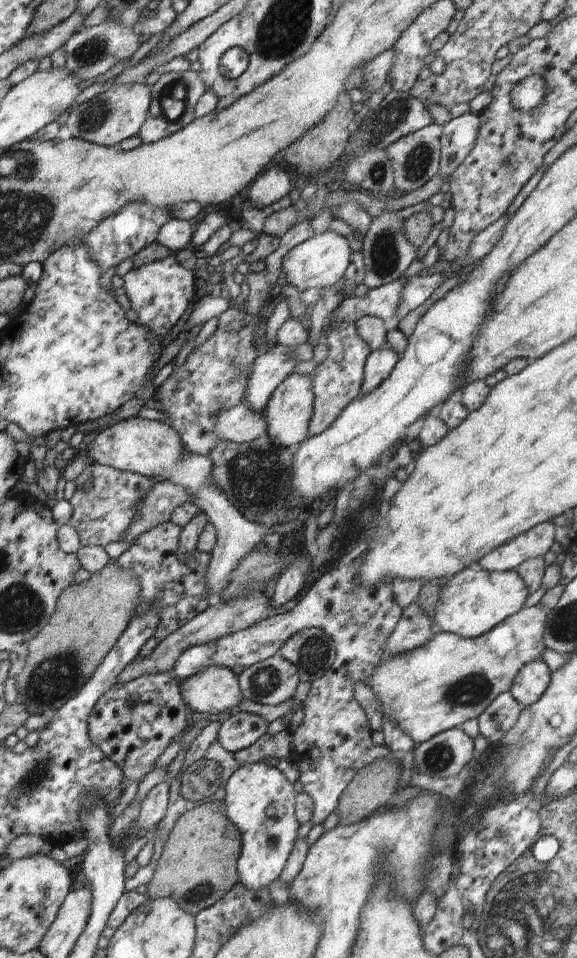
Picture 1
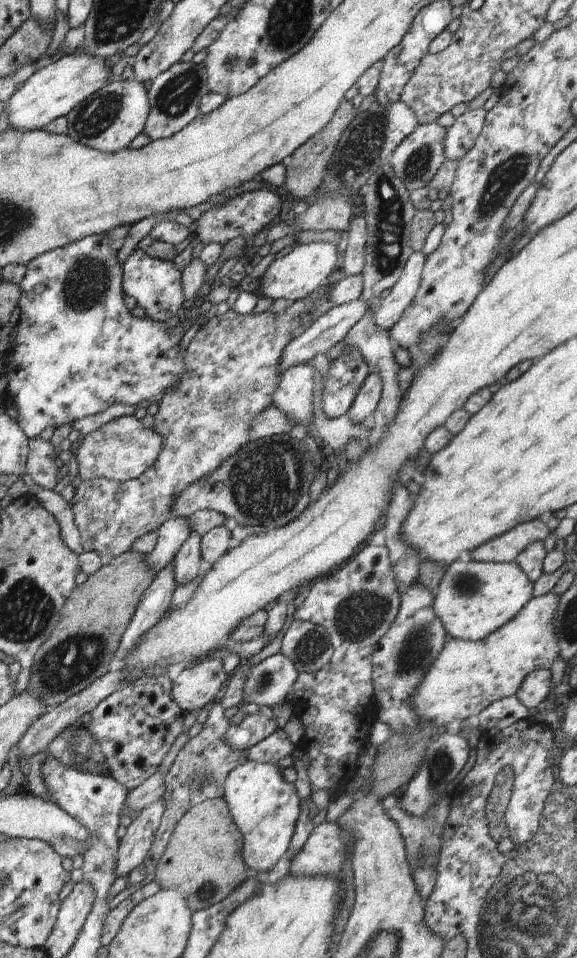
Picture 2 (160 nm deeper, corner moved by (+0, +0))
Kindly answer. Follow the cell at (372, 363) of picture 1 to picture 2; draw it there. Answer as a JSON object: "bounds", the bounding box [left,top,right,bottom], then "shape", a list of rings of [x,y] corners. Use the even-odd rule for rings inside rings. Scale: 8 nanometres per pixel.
{"bounds":[347,372,382,424],"shape":[[[376,372],[369,373],[362,386],[358,388],[354,403],[348,410],[347,416],[349,420],[354,424],[370,422],[380,402],[382,390],[380,372],[378,374]]]}

